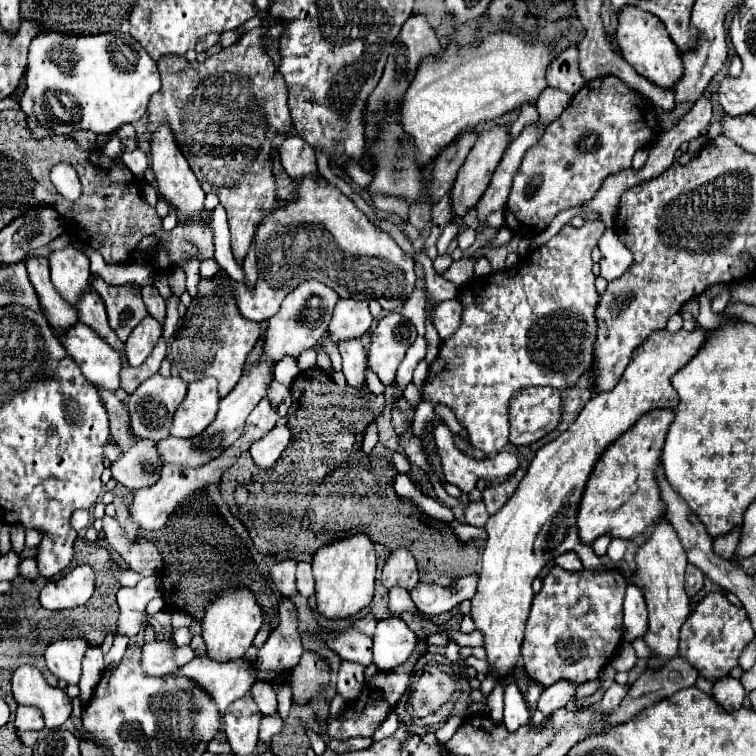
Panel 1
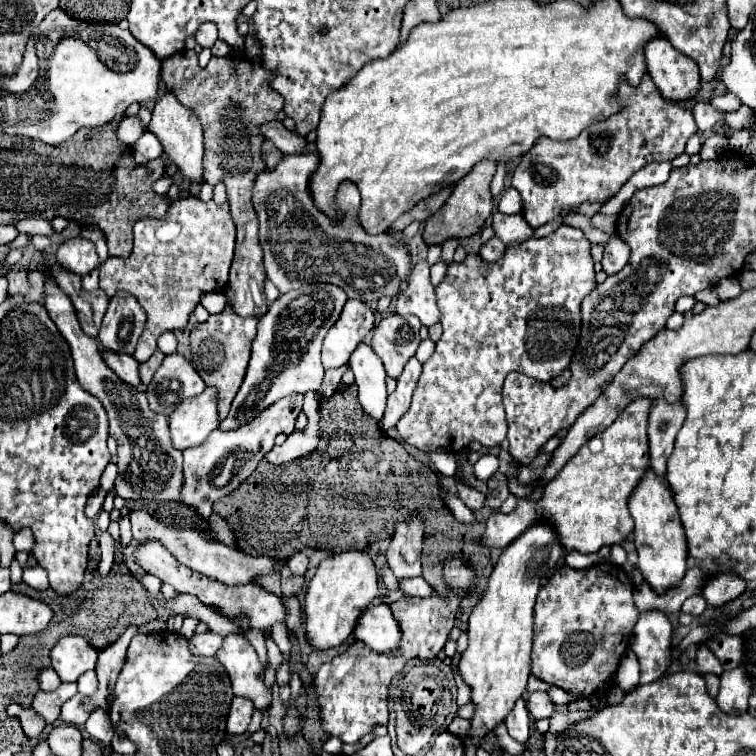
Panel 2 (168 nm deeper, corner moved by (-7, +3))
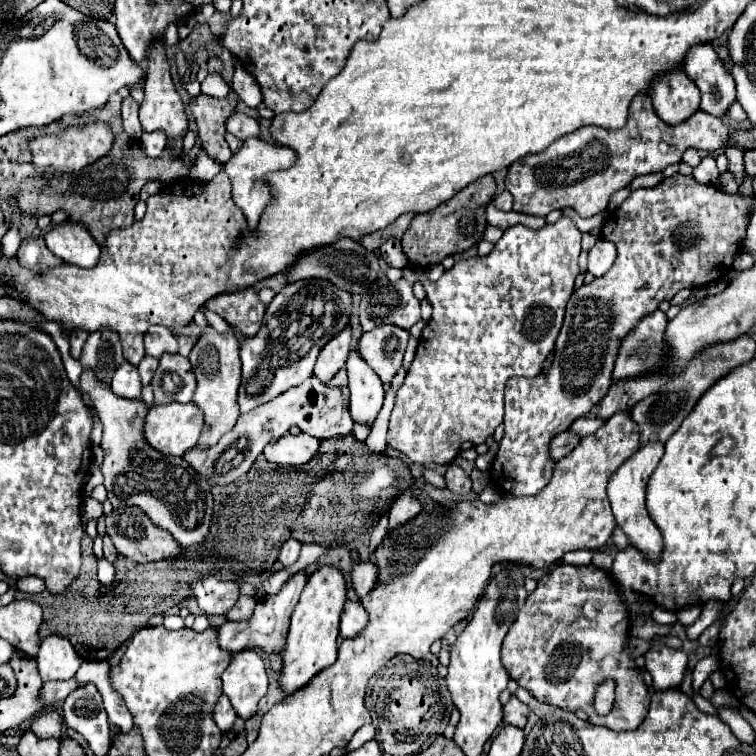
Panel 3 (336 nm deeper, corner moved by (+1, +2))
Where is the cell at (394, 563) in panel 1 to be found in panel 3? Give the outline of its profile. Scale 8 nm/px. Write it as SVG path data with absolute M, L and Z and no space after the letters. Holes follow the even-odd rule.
M402 494L400 498L396 498L390 506L390 516L388 516L388 528L386 528L386 538L398 530L402 524L408 524L410 520L414 520L414 516L418 516L418 512L422 510L420 502L416 496L412 494Z

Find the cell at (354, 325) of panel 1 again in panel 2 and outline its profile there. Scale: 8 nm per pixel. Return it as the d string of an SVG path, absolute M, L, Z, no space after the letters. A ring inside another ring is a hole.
M348 299L344 311L330 327L324 345L322 345L322 365L326 369L336 369L348 363L352 351L364 337L374 329L374 313L372 309L356 299Z

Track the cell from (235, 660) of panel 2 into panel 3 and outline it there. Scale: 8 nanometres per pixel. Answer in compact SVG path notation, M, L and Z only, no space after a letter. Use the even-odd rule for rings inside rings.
M244 650L232 654L228 668L222 674L224 694L230 698L236 714L240 718L252 718L258 710L260 698L268 690L268 676L264 670L264 660L256 650Z

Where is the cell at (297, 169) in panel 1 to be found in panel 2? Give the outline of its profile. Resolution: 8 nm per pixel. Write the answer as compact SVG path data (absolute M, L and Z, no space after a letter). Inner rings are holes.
M268 121L268 123L260 125L260 131L262 131L264 139L272 141L282 153L302 153L306 147L304 137L290 133L280 121Z

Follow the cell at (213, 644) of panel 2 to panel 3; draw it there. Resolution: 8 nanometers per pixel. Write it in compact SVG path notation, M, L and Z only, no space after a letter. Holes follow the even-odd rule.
M300 570L298 574L294 574L278 594L272 594L268 598L260 598L254 610L254 616L250 622L226 622L222 626L216 628L216 640L218 646L224 648L226 652L240 652L246 648L262 648L268 656L270 654L280 654L286 648L286 636L288 636L288 628L290 628L290 616L292 610L300 598L302 588L306 586L306 570Z

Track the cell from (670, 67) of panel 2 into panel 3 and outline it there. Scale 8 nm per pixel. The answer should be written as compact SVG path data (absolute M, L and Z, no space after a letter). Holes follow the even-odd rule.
M682 68L654 76L650 82L650 98L656 114L666 124L684 122L700 106L698 86L686 76L686 72L682 72Z

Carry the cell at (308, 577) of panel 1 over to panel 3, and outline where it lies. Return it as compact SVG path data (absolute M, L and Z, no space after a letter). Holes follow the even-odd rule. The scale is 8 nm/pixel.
M286 540L286 542L282 544L282 550L280 550L278 560L284 564L284 568L290 568L290 566L298 560L300 548L302 548L302 544L300 544L298 540Z

